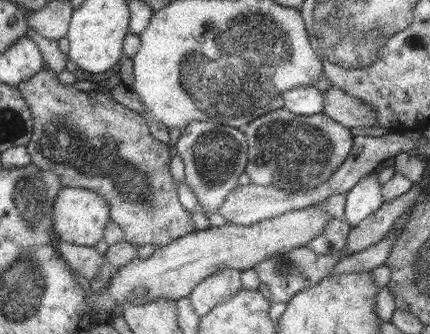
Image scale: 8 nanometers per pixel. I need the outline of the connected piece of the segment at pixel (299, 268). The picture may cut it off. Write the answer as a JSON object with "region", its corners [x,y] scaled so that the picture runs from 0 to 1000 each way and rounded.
{"region":[[[716,737],[686,740],[653,766],[633,766],[619,781],[598,787],[588,805],[600,817],[609,847],[619,847],[630,877],[630,907],[670,907],[686,877],[700,865],[726,859],[735,844],[751,838],[793,778],[791,754],[742,760]]]}

